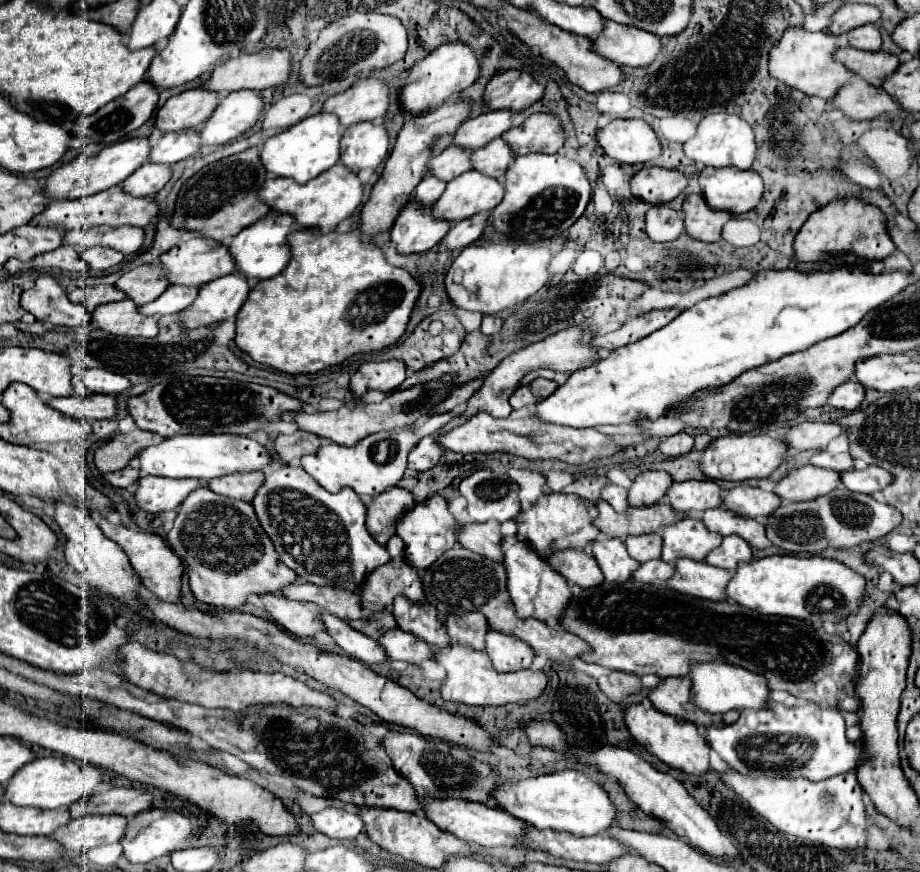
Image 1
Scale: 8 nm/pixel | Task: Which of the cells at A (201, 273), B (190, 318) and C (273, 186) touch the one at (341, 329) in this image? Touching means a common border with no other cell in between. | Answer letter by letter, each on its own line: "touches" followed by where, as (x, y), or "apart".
A: apart
B: touches (244, 301)
C: touches (315, 229)

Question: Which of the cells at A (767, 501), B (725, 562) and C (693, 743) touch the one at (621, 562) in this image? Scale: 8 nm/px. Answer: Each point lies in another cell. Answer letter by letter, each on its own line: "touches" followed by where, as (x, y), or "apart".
A: apart
B: apart
C: apart

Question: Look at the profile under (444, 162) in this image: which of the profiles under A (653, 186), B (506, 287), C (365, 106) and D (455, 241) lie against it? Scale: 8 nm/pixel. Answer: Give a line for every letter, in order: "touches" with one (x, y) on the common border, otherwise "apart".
A: apart
B: apart
C: apart
D: apart

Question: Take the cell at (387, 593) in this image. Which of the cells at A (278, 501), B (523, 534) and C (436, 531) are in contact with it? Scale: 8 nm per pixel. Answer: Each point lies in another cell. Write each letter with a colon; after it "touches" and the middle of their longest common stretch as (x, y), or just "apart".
A: touches (377, 568)
B: apart
C: touches (404, 554)

